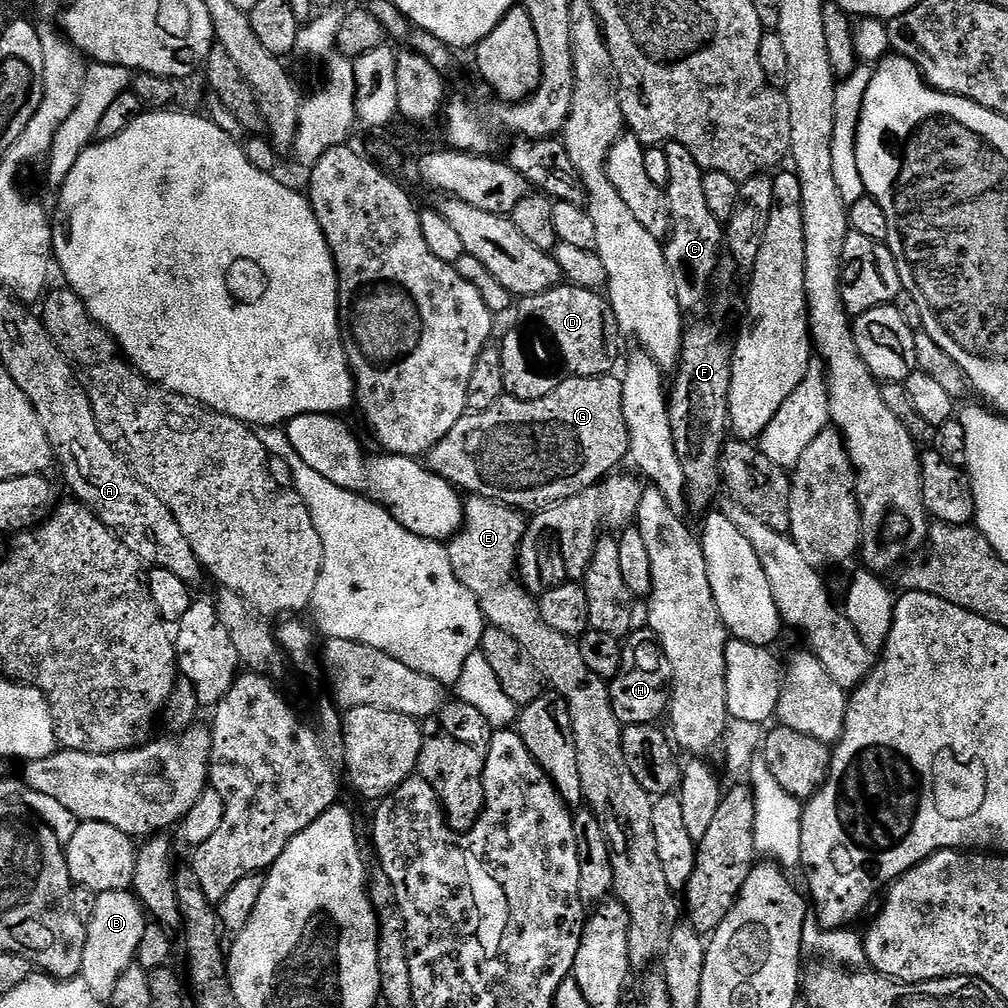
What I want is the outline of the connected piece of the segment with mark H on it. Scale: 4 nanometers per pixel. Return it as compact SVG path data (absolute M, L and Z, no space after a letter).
M647 626L637 627L623 641L622 662L618 666L618 674L608 680L610 706L614 708L614 718L618 718L621 726L625 724L656 724L659 716L668 711L670 699L670 681L672 671L670 662L658 642L652 629Z

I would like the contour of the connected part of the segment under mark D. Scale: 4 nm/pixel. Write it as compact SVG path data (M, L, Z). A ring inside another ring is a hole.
M567 282L558 288L551 288L542 294L525 296L519 301L521 317L537 320L548 331L550 339L560 351L560 360L569 377L607 376L613 371L612 359L616 356L616 316L607 299L599 291L577 288Z

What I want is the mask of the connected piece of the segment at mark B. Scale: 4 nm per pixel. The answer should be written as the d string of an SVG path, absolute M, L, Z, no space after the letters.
M131 891L102 892L94 902L94 918L86 924L86 942L82 950L79 979L86 982L90 994L105 1002L111 1001L114 985L122 978L122 970L134 963L138 942L146 927L146 914Z

